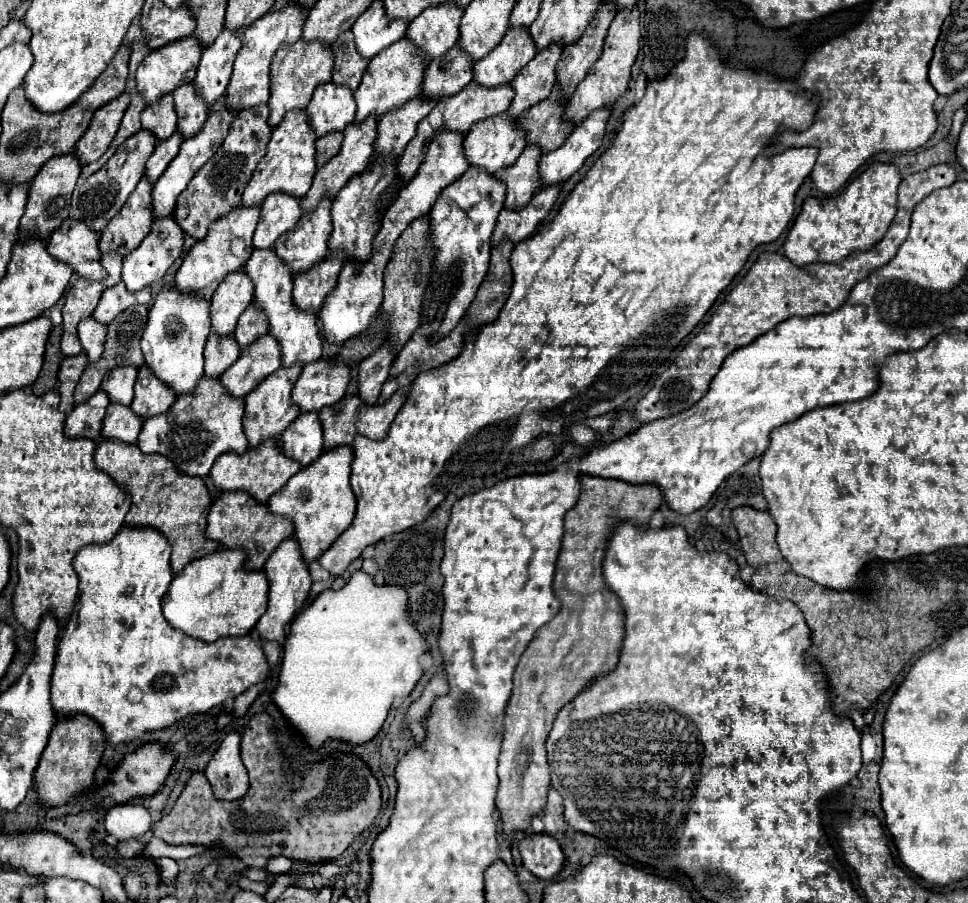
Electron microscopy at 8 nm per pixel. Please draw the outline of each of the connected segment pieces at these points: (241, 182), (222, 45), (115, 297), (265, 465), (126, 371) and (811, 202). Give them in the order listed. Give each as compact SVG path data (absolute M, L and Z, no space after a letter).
M260 104L256 108L246 108L244 112L238 112L232 120L232 128L222 142L220 150L196 172L196 176L190 180L186 190L178 196L176 208L174 208L174 220L180 224L184 234L192 236L194 240L202 240L208 234L208 228L218 218L226 216L232 208L240 204L240 196L252 178L258 160L264 158L272 128L268 128L268 106Z
M224 30L202 52L200 66L192 84L194 84L196 96L202 98L208 106L212 106L216 100L222 98L232 74L234 56L240 50L240 46L242 46L242 38Z
M118 282L116 286L104 290L102 298L100 298L100 304L98 308L94 310L94 318L100 322L100 324L110 324L120 312L124 312L126 308L130 306L136 306L136 304L150 304L150 288L144 288L140 292L134 292L130 294L124 286L124 282Z
M264 440L258 448L250 448L242 456L228 452L228 454L222 454L220 458L216 458L208 478L214 482L214 486L220 492L242 490L242 492L248 492L256 502L266 502L272 494L280 492L284 482L288 482L288 478L292 478L298 470L300 470L300 464L288 460L282 454L280 444L276 440Z
M134 366L114 368L112 372L108 372L108 376L104 376L100 390L104 390L108 394L110 402L118 402L118 404L130 406L136 374L138 374L138 370Z
M872 162L842 192L824 198L808 196L786 236L786 256L796 266L804 266L812 262L840 262L854 250L870 250L880 238L884 238L896 214L898 184L900 172L894 164Z

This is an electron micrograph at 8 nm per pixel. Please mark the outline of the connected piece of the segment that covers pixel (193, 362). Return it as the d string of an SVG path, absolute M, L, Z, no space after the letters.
M162 288L148 314L148 326L142 336L146 366L178 396L188 394L204 376L204 344L210 334L210 302L196 294L180 294L174 288Z

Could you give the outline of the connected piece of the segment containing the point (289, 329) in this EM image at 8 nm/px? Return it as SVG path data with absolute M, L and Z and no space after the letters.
M254 250L248 262L242 266L250 282L254 284L254 304L268 316L268 334L276 336L282 354L282 366L306 366L320 360L322 340L316 316L312 312L300 312L292 304L292 276L288 268L278 260L274 250Z

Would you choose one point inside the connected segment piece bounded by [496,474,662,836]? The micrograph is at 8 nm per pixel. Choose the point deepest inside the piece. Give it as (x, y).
(582, 641)

